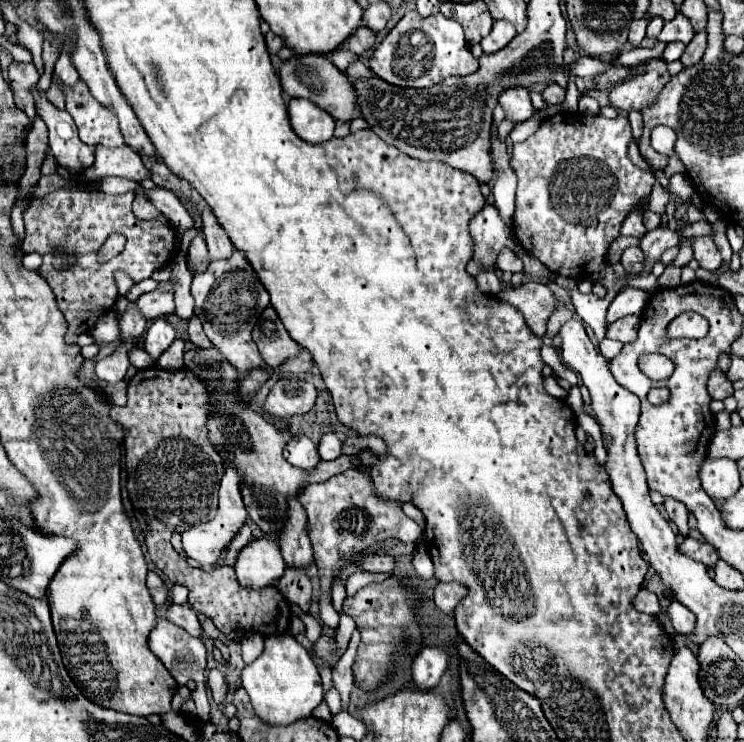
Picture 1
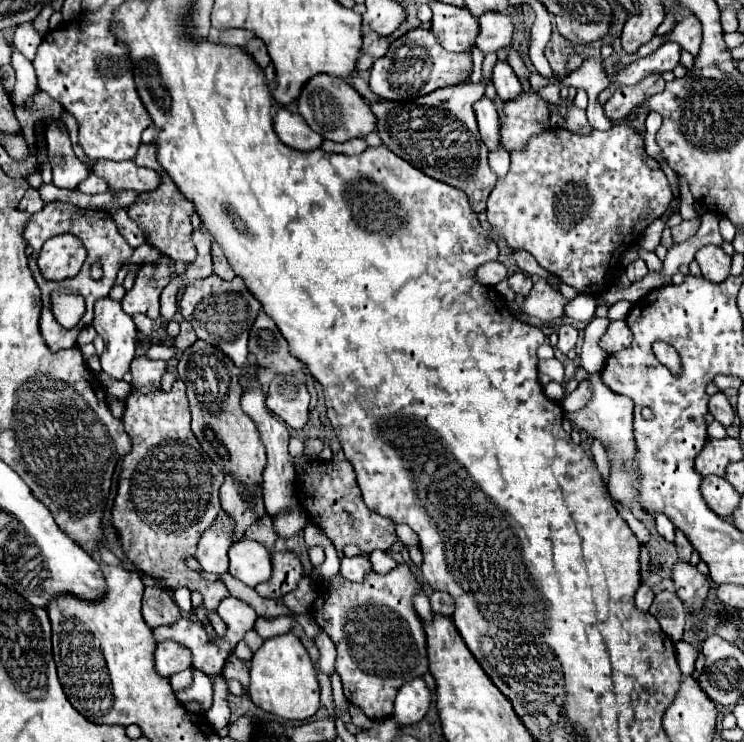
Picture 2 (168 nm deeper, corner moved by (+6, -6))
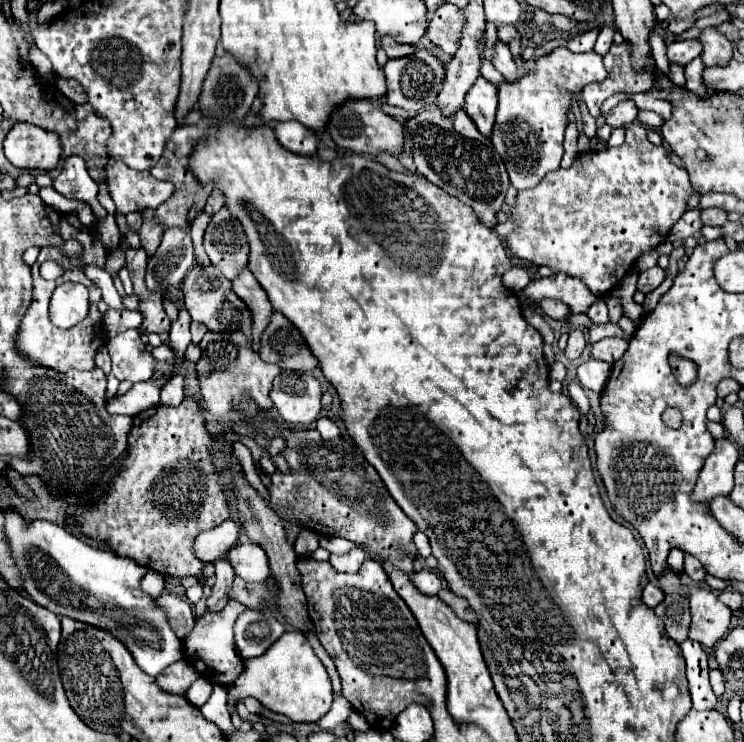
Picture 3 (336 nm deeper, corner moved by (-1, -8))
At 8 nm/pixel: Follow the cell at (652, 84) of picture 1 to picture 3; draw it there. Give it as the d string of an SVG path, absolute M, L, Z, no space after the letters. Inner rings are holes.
M624 100L618 106L614 106L604 118L606 118L606 124L610 124L614 128L618 128L618 126L624 128L636 120L636 114L638 114L636 104L632 100Z

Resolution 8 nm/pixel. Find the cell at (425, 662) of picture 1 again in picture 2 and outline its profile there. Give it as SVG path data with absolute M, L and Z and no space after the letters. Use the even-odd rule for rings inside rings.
M413 678L399 688L393 714L395 714L397 722L413 724L413 722L419 722L427 714L429 702L431 702L431 692L429 692L425 680Z

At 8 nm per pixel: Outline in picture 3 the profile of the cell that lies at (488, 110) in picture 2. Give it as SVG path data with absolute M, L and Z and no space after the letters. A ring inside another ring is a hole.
M478 78L472 88L468 90L464 98L462 110L474 120L478 130L484 136L490 136L492 126L494 126L494 116L496 116L496 106L498 106L498 96L496 96L496 86L490 84L486 78Z

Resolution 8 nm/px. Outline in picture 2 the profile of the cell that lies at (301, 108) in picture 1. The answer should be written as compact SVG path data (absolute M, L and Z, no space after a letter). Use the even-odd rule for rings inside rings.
M281 108L275 114L273 126L279 140L283 140L289 148L295 148L295 150L313 150L313 148L319 148L323 142L323 136L311 130L299 112L293 112L287 108Z

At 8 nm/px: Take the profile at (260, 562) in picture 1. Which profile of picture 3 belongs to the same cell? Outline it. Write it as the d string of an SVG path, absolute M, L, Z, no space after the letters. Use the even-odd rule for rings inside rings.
M240 542L230 548L226 560L232 564L234 572L246 582L266 582L270 578L266 552L258 544Z

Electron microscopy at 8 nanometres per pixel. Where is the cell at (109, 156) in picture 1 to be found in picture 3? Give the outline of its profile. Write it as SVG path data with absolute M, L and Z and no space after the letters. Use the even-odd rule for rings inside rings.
M108 160L106 174L110 196L116 204L116 210L122 214L158 208L174 192L170 182L158 180L150 172L132 170L120 160Z

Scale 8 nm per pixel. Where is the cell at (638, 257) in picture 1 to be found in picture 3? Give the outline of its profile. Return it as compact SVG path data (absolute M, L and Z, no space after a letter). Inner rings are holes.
M658 266L640 272L640 278L638 278L638 290L644 292L644 294L656 290L656 288L662 284L664 276L666 276L666 272L664 272L662 268L658 268Z

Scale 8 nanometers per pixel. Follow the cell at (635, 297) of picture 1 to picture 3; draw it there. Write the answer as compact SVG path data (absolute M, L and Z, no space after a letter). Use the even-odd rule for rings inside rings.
M590 358L582 366L578 366L578 380L580 380L580 384L584 388L592 390L592 392L602 392L604 386L606 386L608 376L610 376L610 364L602 362L602 360Z

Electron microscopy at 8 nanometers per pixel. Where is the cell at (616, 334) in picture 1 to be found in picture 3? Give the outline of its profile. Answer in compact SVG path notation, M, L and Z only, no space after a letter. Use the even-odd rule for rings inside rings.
M604 338L604 340L596 342L596 344L592 344L590 356L614 364L616 360L622 358L622 354L626 352L626 348L628 348L628 342L622 340L622 338Z

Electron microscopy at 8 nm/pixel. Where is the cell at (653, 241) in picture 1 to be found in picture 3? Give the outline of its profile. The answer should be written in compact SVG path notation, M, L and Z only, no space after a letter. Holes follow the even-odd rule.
M706 208L702 210L702 218L704 218L704 224L708 218L708 226L722 226L728 220L728 212L722 208Z

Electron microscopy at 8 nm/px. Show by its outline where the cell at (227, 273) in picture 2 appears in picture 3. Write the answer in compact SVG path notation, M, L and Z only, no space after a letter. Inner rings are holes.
M246 268L234 282L234 292L240 296L240 300L250 308L252 314L252 324L254 324L254 336L252 336L252 348L258 350L260 348L260 338L262 332L266 330L266 326L270 324L270 316L272 316L272 306L270 300L264 292L264 288L258 284L258 280L254 278L254 274Z

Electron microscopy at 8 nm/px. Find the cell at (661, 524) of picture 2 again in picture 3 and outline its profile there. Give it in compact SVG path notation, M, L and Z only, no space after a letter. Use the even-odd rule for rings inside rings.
M672 550L668 556L668 566L672 568L672 572L682 574L684 572L684 552L682 550Z

